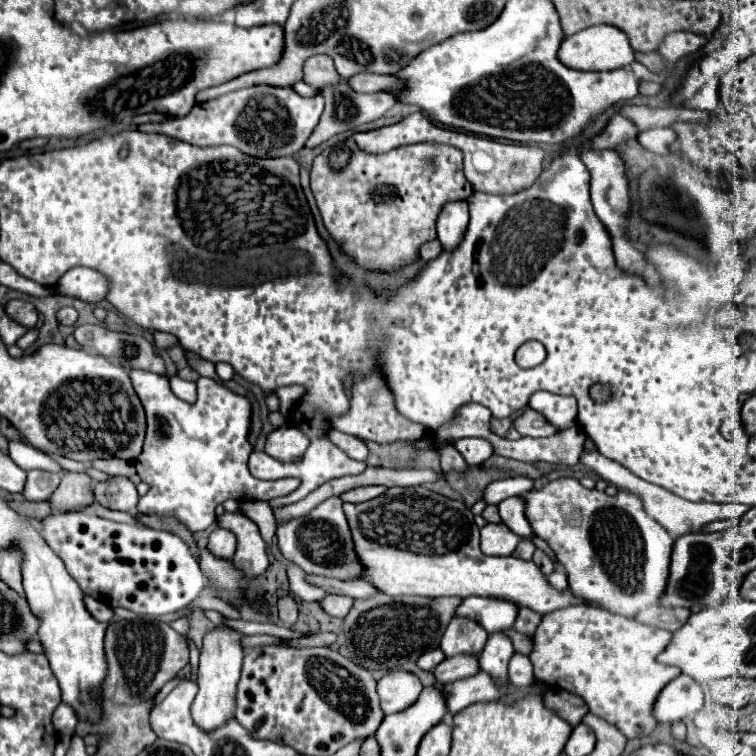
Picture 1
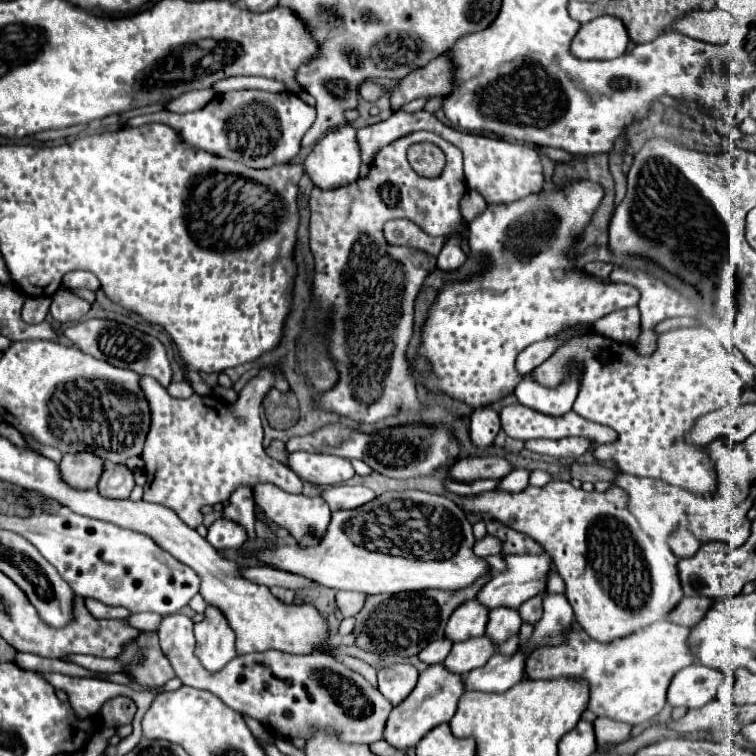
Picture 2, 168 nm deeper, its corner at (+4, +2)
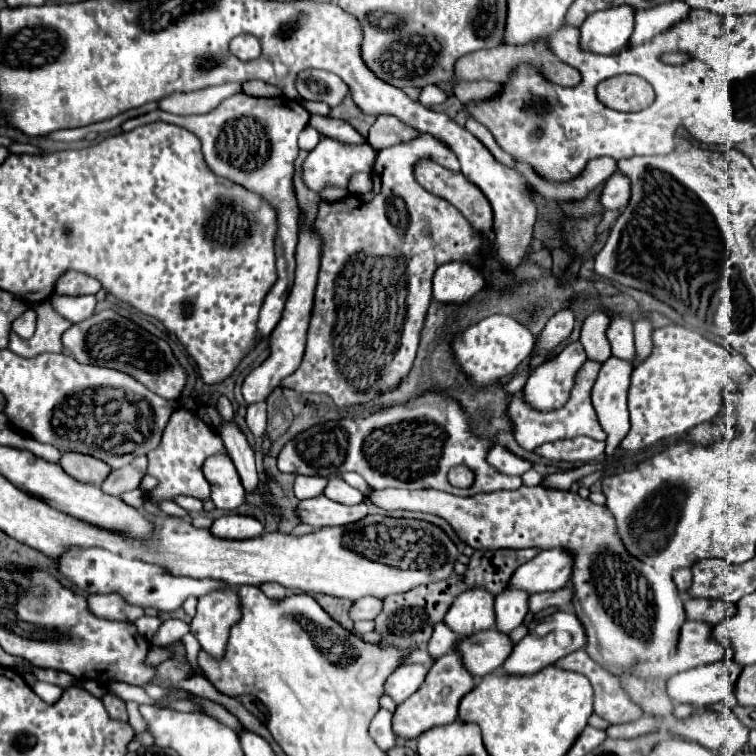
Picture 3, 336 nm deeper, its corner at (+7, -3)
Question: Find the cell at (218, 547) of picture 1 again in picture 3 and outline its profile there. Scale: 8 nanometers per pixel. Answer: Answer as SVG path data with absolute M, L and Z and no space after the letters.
M233 513L233 515L219 517L213 523L211 533L215 533L217 537L223 537L223 539L251 539L251 537L257 537L263 533L263 523L255 517Z

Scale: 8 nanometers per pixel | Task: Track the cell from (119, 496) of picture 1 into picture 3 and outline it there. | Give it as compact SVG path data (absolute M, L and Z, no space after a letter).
M127 465L127 467L121 467L121 469L115 469L109 473L109 477L105 479L105 483L101 485L101 489L109 495L121 495L125 491L131 491L131 489L137 489L143 481L145 473L139 471L137 467L133 465Z

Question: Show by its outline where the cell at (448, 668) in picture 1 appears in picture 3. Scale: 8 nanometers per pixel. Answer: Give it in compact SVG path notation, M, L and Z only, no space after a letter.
M489 629L479 631L473 637L461 641L457 651L461 653L469 673L475 677L483 677L505 663L505 659L513 651L513 641L509 639L507 633Z

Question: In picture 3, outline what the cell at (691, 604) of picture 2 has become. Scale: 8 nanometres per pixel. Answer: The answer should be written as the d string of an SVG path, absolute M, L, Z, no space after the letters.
M689 599L685 601L685 613L687 619L693 621L707 621L707 623L723 623L731 617L735 607L731 603L725 603L721 599Z

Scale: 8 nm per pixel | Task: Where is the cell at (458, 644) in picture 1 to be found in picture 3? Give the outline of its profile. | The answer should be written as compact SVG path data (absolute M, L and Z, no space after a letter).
M473 587L455 597L445 615L445 625L457 635L471 635L495 627L493 595L481 587Z

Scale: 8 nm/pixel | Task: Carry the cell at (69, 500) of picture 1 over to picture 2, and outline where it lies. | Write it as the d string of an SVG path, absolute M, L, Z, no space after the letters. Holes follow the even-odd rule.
M64 454L60 462L62 480L76 490L96 488L96 482L104 470L104 460L94 454ZM80 456L80 458L76 458Z

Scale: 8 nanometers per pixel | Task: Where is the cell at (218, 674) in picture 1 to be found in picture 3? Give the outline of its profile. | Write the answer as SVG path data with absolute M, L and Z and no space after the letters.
M219 589L199 597L197 613L191 621L191 633L201 643L201 649L221 659L227 647L229 629L241 619L237 589Z

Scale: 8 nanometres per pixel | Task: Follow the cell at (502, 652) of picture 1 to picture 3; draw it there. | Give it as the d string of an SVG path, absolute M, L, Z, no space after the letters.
M507 587L501 595L495 597L495 613L497 613L497 629L503 633L511 633L515 627L521 625L523 617L529 611L529 593Z

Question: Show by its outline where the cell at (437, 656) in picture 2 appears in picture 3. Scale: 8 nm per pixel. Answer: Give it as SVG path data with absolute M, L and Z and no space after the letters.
M437 623L433 627L433 637L431 637L427 649L437 659L437 657L441 657L441 655L445 655L445 653L451 651L455 639L457 639L457 635L445 623Z

